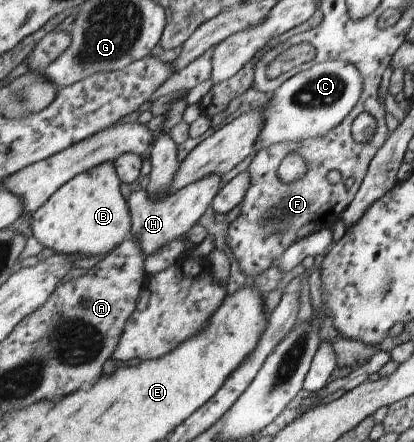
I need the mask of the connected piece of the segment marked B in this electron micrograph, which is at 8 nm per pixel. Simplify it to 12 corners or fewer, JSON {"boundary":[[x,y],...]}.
{"boundary":[[112,162],[78,174],[32,213],[66,258],[110,254],[132,220]]}

